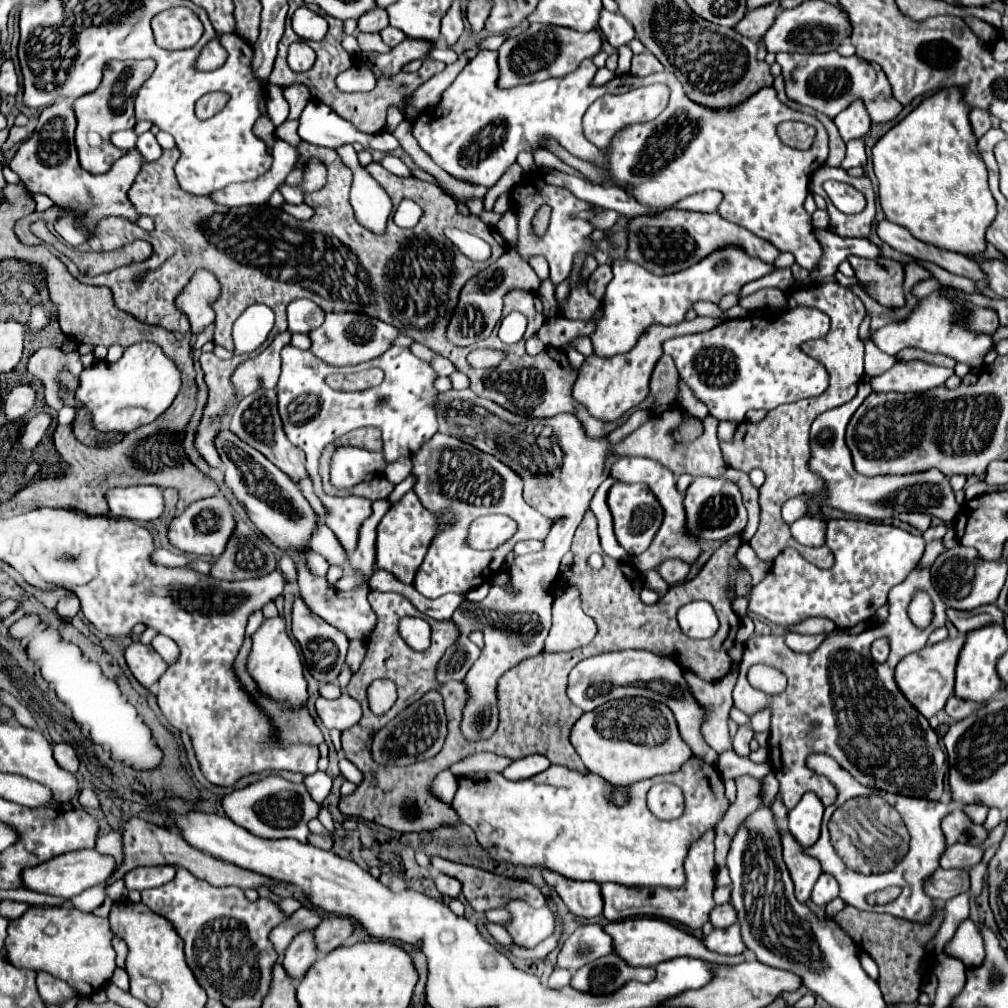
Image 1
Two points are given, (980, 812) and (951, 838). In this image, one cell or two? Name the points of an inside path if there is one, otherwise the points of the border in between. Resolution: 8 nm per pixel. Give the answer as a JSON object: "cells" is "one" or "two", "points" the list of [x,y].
{"cells":"two","points":[[961,806],[963,812],[967,814],[971,822],[980,823],[980,825],[983,825]]}

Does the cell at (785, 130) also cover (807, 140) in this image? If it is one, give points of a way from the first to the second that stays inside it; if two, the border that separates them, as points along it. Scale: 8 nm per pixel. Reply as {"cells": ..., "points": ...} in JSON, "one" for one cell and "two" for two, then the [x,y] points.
{"cells":"one","points":[[796,134]]}

